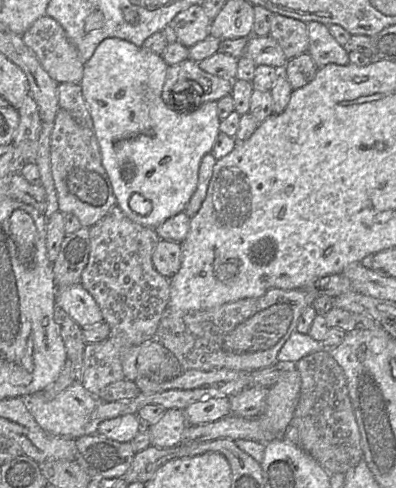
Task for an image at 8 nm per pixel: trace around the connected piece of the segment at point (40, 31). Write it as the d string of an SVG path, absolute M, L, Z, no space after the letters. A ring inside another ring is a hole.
M41 16L21 37L58 84L81 82L85 63L56 20Z

